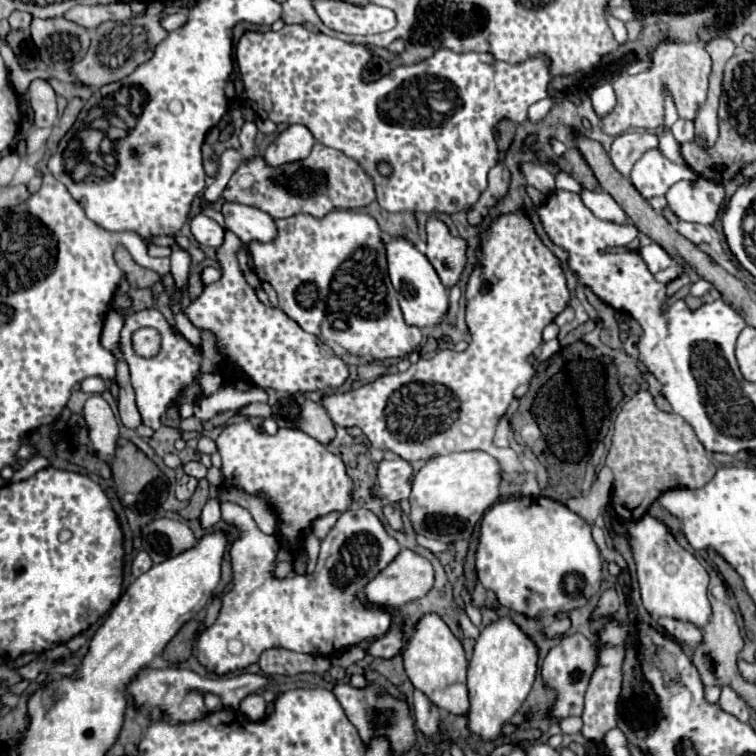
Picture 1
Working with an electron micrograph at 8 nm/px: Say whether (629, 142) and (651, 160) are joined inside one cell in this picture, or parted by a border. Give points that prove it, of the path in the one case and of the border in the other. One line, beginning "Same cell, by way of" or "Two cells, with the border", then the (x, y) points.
Two cells, with the border (628, 177), (636, 161), (646, 151), (657, 148)

